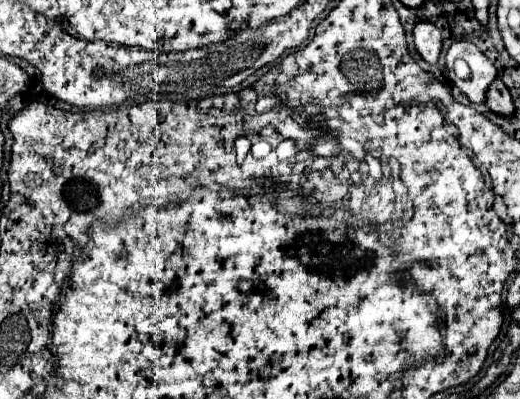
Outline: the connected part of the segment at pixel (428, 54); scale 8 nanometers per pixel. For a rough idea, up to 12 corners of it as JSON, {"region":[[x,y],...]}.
{"region":[[427,19],[413,29],[415,47],[427,63],[437,63],[441,33]]}

